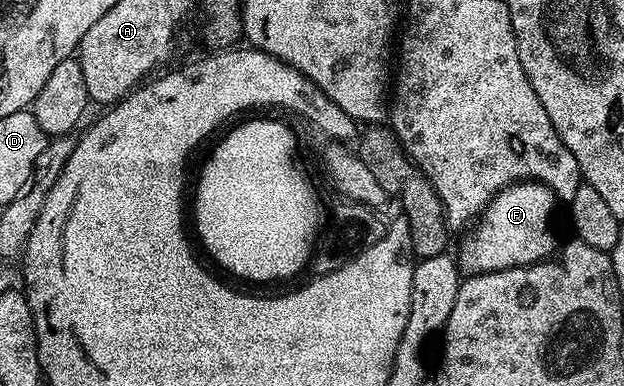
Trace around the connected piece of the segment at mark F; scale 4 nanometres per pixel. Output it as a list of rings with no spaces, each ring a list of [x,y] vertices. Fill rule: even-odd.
[[[512,183],[505,190],[498,191],[483,214],[462,236],[463,244],[459,247],[459,255],[457,254],[460,268],[464,272],[481,275],[490,271],[527,267],[530,263],[542,263],[543,260],[552,258],[557,251],[555,231],[551,228],[555,206],[555,194],[543,183]]]

